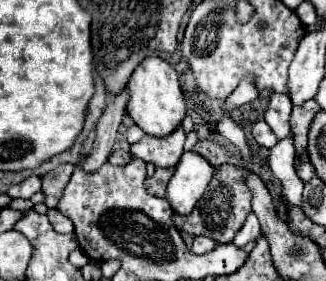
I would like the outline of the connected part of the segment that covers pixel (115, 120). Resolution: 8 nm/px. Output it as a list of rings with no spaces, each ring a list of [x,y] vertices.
[[[122,91],[118,97],[108,101],[106,111],[102,113],[100,121],[96,123],[96,141],[94,141],[92,153],[88,155],[82,169],[96,171],[108,159],[110,151],[114,149],[114,141],[116,141],[116,135],[118,135],[118,127],[120,127],[122,115],[124,115],[126,101],[128,101],[126,91]]]

